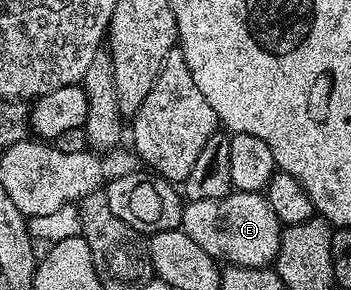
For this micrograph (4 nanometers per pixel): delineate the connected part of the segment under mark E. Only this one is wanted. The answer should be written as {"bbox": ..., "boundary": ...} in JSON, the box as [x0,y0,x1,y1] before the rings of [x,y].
{"bbox":[180,190,283,267],"boundary":[[[232,190],[225,199],[208,199],[207,201],[188,200],[183,206],[183,217],[181,218],[180,230],[185,231],[187,237],[191,237],[191,241],[195,241],[195,245],[199,245],[210,257],[212,257],[212,259],[218,260],[222,264],[230,267],[267,267],[276,260],[277,254],[279,253],[279,241],[281,240],[283,225],[275,217],[275,209],[271,209],[271,205],[266,201],[264,194],[256,191]]]}

